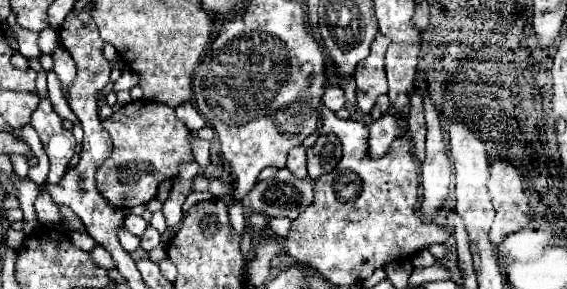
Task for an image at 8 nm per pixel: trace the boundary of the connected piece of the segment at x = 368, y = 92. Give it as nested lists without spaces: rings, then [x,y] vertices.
[[[377,35],[371,43],[371,53],[359,67],[355,69],[355,81],[357,81],[357,105],[363,113],[369,113],[377,101],[379,95],[387,93],[387,77],[385,77],[385,51],[389,47],[391,39],[385,35]]]

